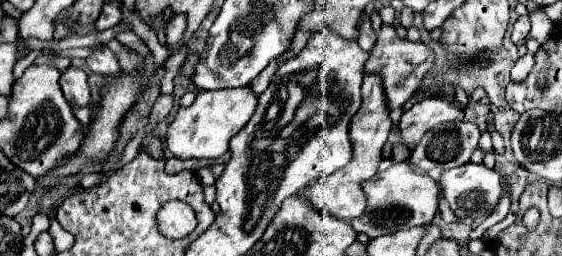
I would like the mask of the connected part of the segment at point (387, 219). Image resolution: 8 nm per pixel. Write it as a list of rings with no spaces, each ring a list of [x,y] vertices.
[[[396,163],[390,169],[386,169],[384,173],[376,173],[374,177],[366,179],[362,183],[362,191],[366,195],[366,211],[362,217],[356,217],[350,221],[350,225],[354,227],[354,231],[368,235],[370,239],[380,237],[380,235],[388,235],[388,233],[396,233],[400,229],[410,229],[416,225],[424,225],[430,223],[438,211],[438,189],[436,189],[436,181],[426,177],[426,175],[418,175],[410,169],[410,163]]]

